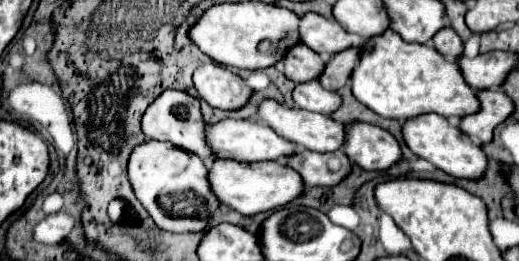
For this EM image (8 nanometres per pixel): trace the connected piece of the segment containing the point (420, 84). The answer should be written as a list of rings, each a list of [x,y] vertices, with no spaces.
[[[383,31],[375,37],[373,47],[369,47],[367,55],[361,55],[353,73],[351,73],[351,91],[357,101],[365,103],[371,111],[375,111],[381,117],[391,117],[397,121],[407,121],[415,115],[423,113],[439,113],[443,117],[465,117],[479,109],[479,101],[475,101],[473,89],[465,83],[461,71],[457,69],[455,61],[445,61],[437,49],[423,43],[405,43],[401,35],[395,31]]]

